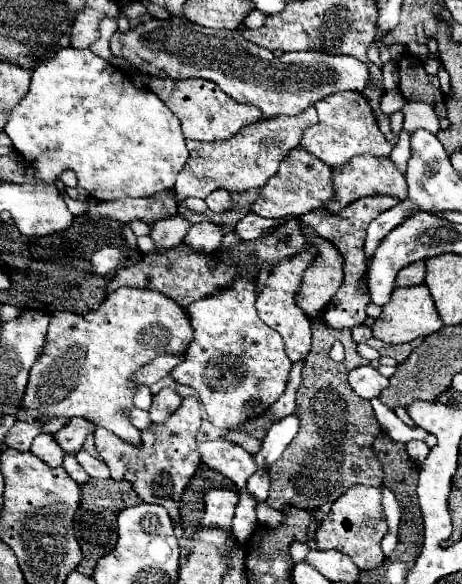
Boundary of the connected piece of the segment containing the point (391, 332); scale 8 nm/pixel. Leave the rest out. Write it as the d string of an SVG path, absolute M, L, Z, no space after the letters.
M420 284L420 286L410 286L410 288L396 288L392 292L392 300L382 306L382 314L380 314L380 318L376 318L372 332L374 332L374 338L378 338L382 342L402 344L402 342L410 342L420 336L424 338L432 332L438 332L440 328L442 328L442 320L436 312L432 296L430 296L426 284Z

